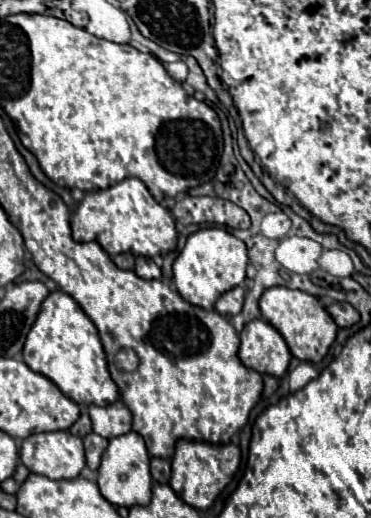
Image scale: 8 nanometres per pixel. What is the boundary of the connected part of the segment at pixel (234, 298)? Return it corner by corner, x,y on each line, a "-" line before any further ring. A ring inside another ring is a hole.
237,286
237,288
225,292
225,294
217,300
215,310
217,310
219,314
223,314
223,316
235,316
235,314
241,312
243,300
245,300
245,292
243,292
241,286

